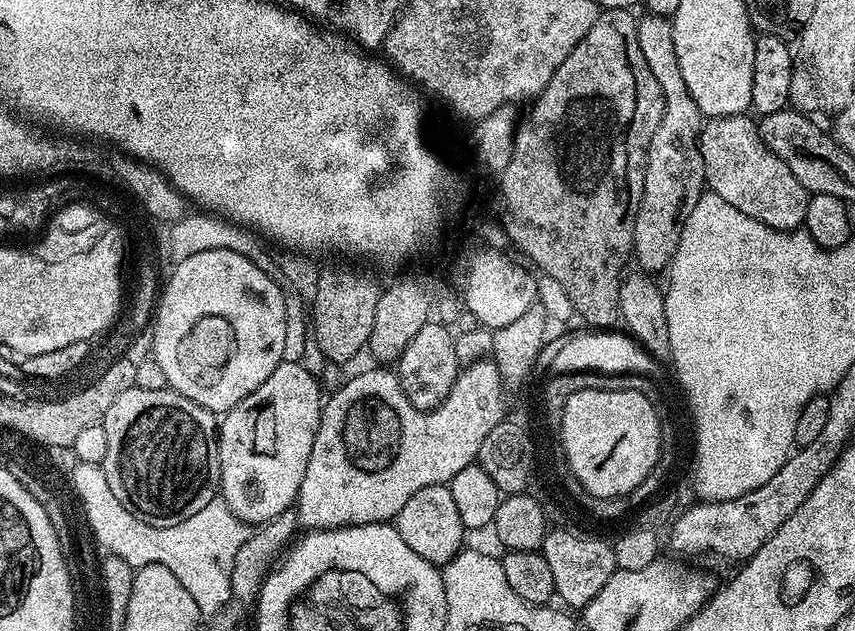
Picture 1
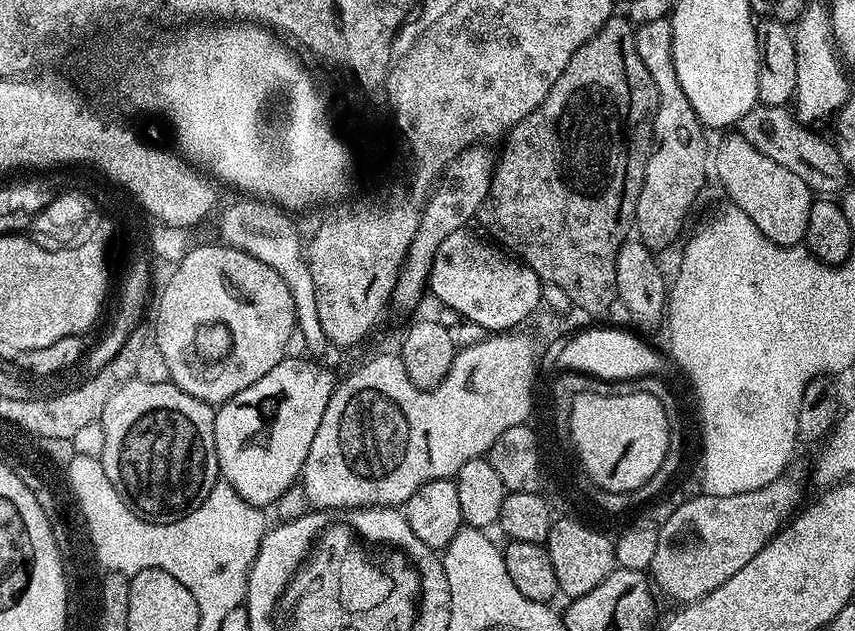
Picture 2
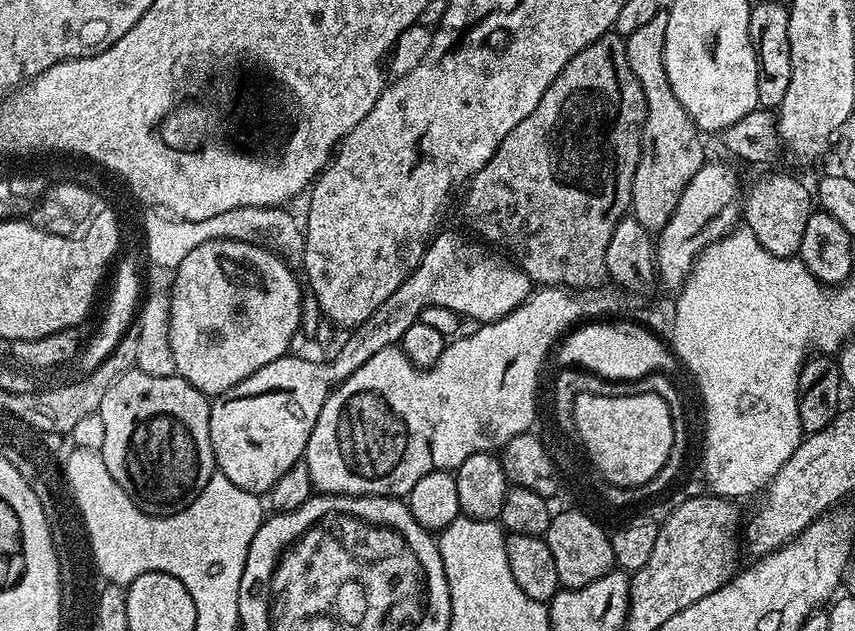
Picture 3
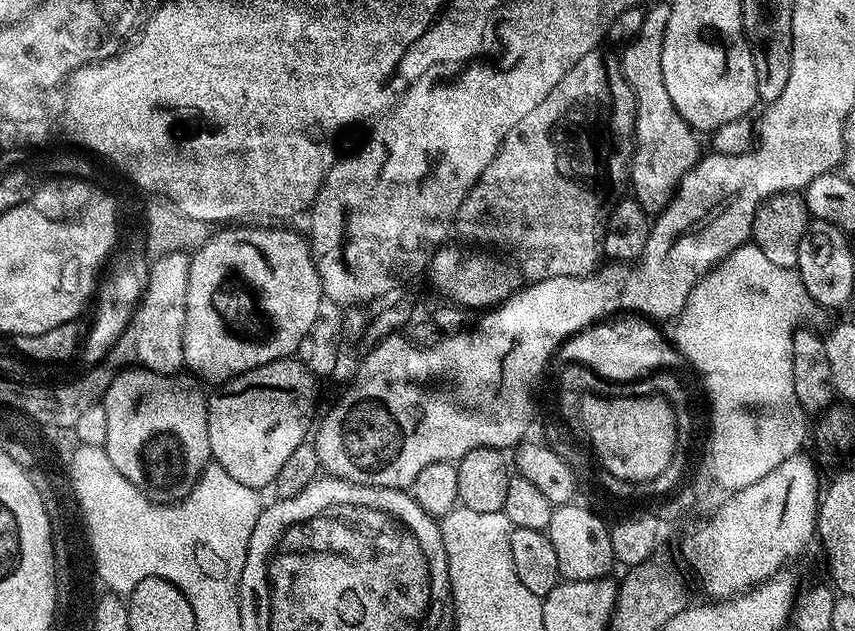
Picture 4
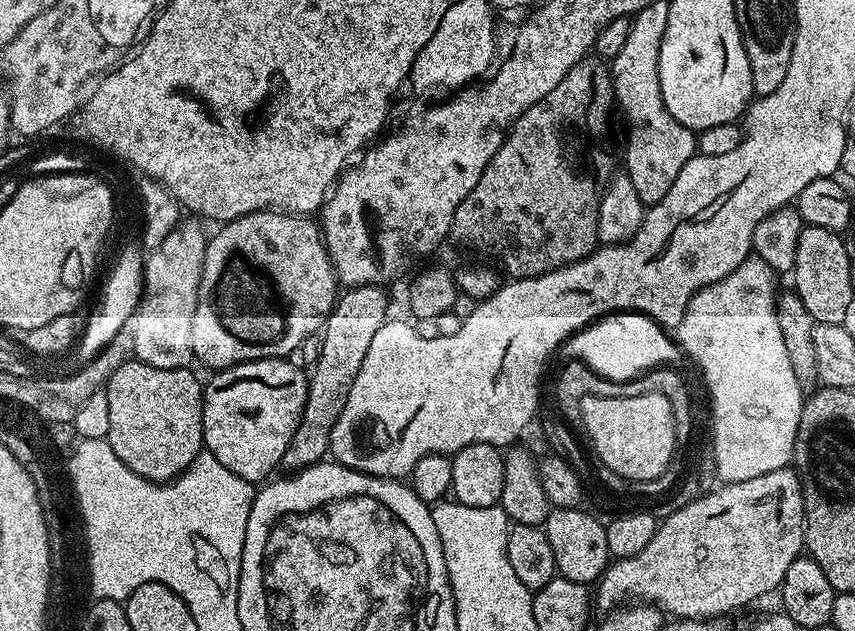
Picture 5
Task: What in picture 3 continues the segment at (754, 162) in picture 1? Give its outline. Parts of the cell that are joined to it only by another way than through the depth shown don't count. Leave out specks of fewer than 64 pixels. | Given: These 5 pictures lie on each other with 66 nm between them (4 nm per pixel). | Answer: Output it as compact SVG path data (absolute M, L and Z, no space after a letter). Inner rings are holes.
M772 172L762 177L749 192L747 189L742 200L743 223L775 256L795 257L799 253L802 234L806 234L806 222L810 222L813 211L814 196L810 188L784 172Z

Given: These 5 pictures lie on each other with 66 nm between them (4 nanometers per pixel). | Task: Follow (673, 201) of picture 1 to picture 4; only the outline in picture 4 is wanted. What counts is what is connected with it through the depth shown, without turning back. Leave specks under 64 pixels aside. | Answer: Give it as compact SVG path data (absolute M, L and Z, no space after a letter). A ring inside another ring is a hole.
M671 3L656 4L644 13L642 28L636 37L640 40L640 101L636 104L636 135L634 147L640 152L640 193L634 199L648 214L659 214L671 202L677 186L682 182L684 175L694 167L702 155L700 149L701 137L695 128L691 128L674 110L670 102L670 94L666 91L666 82L662 78L662 46L666 42L666 26L670 22Z

